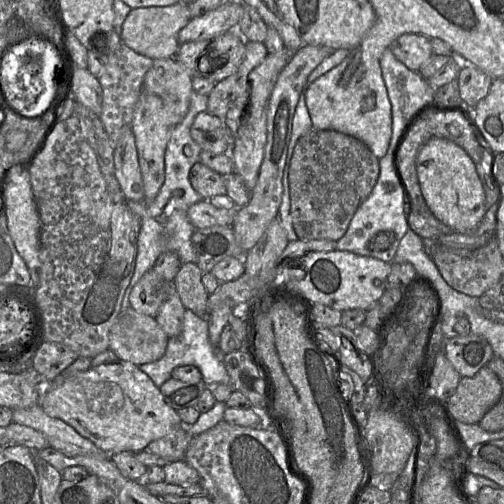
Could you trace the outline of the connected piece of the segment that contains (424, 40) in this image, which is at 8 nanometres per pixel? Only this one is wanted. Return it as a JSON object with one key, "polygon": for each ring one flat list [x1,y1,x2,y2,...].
{"polygon":[[406,33,394,40,389,49,408,69,419,72,433,55,431,40,421,34]]}

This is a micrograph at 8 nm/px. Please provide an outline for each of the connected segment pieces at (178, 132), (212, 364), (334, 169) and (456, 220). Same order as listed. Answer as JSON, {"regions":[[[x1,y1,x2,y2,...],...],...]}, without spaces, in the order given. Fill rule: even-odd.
{"regions":[[[192,91,190,95,189,109,183,120,173,129,165,150,165,180,159,194,151,203,146,200,127,201,128,207,139,218,140,229,137,236,137,254,135,269,131,281,124,293,121,302,122,310,130,306,129,295,139,279,152,269,157,258,164,252,175,252,181,264,197,264,197,255,192,244,192,235,196,230,190,222,188,208,203,200,202,196,194,190,190,183,190,171,193,165,199,162,201,147,192,139,190,128,194,118,201,112,207,110,208,96],[189,145,192,154,187,156,184,153,184,146]],[[185,310,183,330,180,335,168,338,167,347,163,356,147,364,139,365,144,372,159,388,164,382,171,378,172,371,179,366,191,365,199,369,202,382,207,387,219,384,232,385,230,376,223,362,223,355,209,341,209,323,206,317,199,317,191,310]],[[312,128,299,138,289,168,290,216,298,239,338,241,379,178,379,159,359,139]],[[432,138,419,150,416,172,422,195,433,215,457,233,474,232,486,213,483,185,470,156,454,142]]]}

